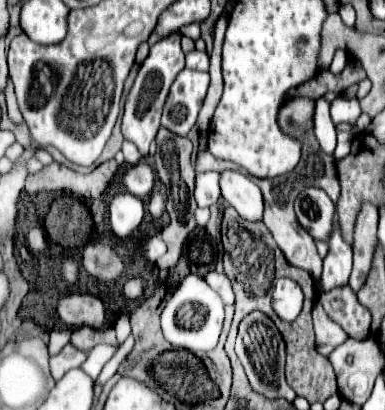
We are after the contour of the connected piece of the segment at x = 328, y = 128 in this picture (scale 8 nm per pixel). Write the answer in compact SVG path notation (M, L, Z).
M319 97L315 101L315 137L319 141L319 147L321 151L325 151L327 155L333 155L335 151L335 125L331 121L331 115L329 115L329 101L325 97Z

